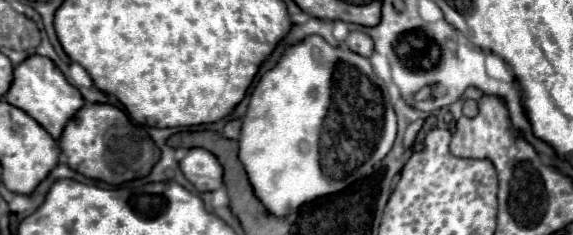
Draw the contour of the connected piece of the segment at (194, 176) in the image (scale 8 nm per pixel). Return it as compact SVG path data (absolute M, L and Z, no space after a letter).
M192 148L188 156L180 162L180 168L184 176L196 186L198 192L212 192L224 186L222 166L218 158L204 148Z

